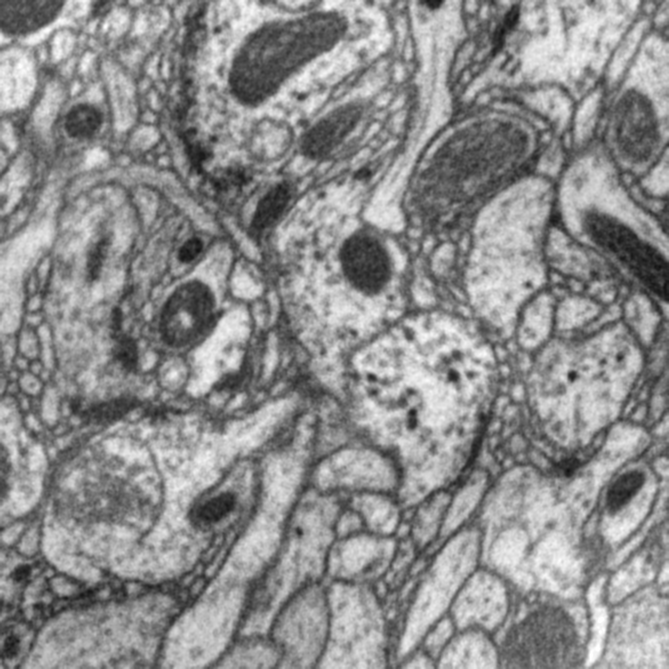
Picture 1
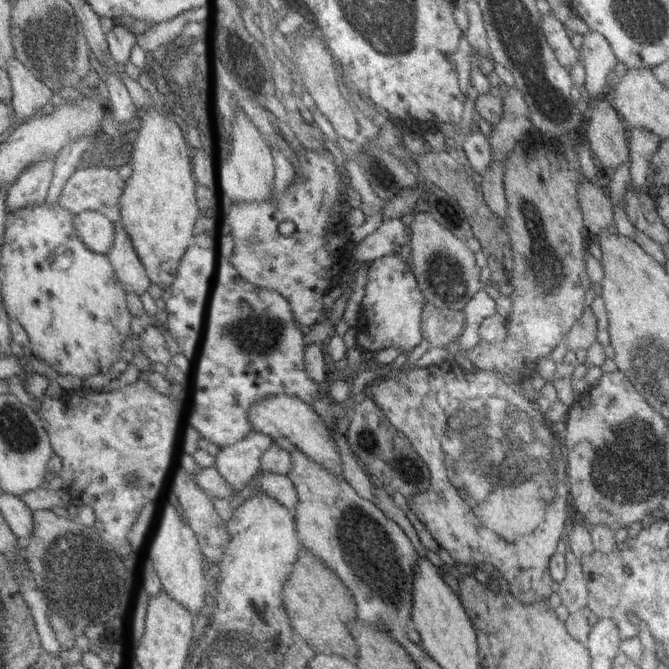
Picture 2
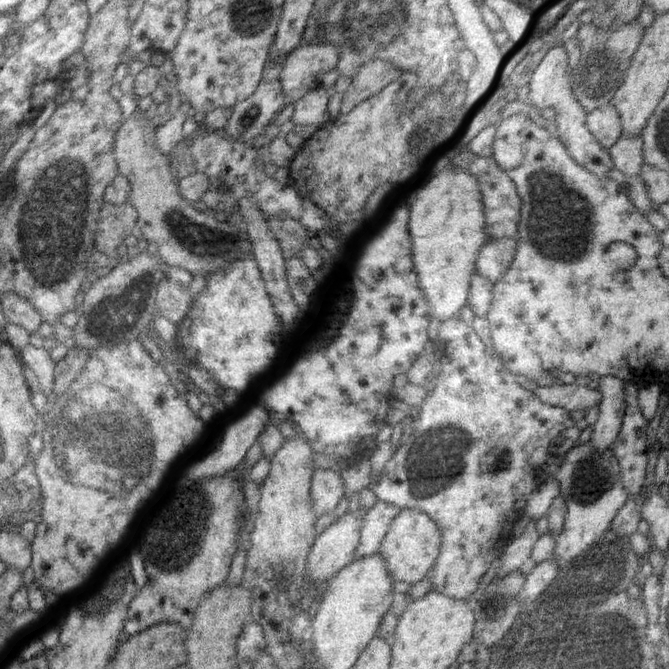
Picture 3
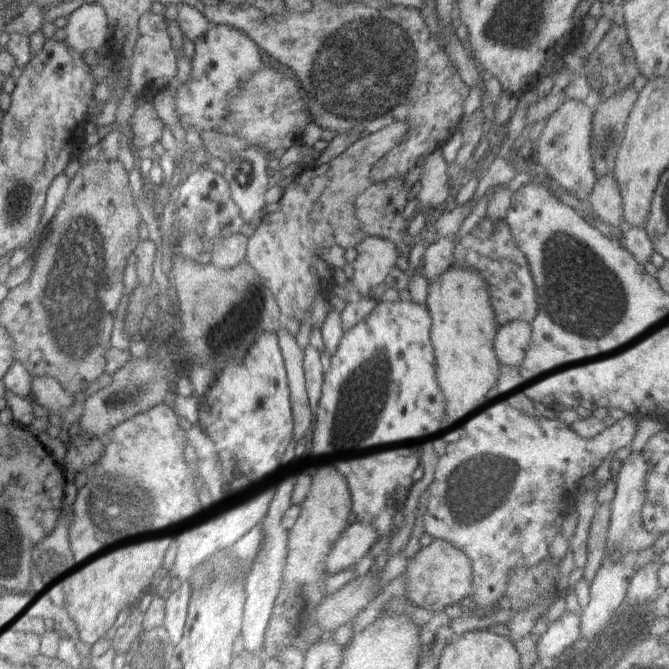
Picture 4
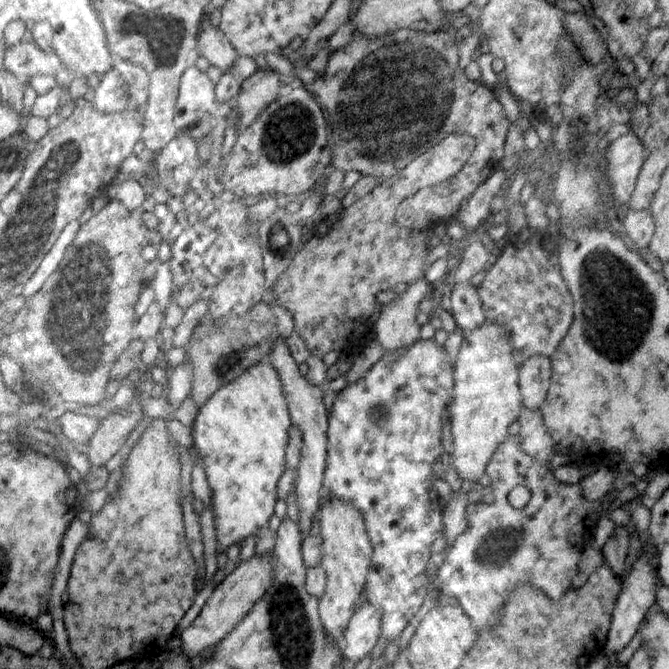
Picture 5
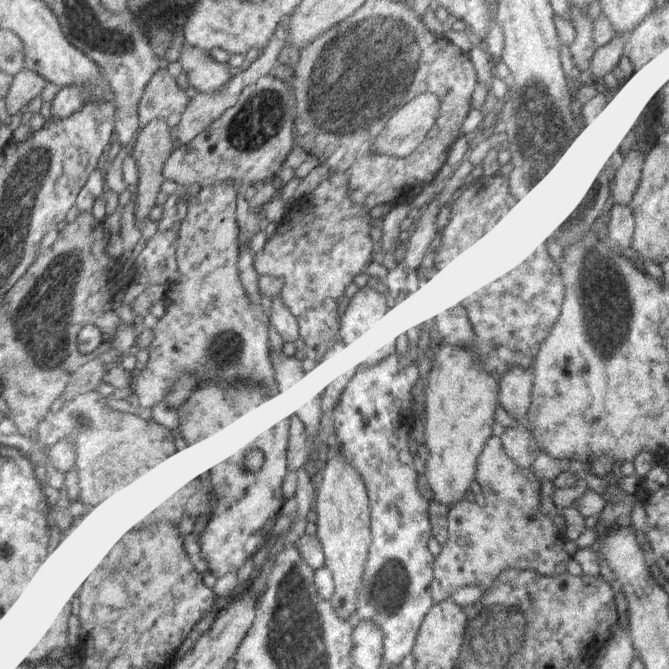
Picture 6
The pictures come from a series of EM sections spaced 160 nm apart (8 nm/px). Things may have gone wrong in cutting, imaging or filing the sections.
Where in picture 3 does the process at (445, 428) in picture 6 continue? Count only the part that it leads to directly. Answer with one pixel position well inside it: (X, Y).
(447, 221)

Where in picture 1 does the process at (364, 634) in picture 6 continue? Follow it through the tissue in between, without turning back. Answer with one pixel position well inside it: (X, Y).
(382, 515)

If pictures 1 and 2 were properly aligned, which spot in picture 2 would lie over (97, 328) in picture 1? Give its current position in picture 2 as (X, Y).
(526, 296)

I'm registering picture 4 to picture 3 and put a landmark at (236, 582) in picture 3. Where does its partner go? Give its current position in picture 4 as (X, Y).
(259, 620)

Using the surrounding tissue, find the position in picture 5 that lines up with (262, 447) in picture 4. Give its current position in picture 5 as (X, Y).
(260, 451)

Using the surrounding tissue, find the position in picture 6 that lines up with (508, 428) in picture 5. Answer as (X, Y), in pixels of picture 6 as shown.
(492, 429)

